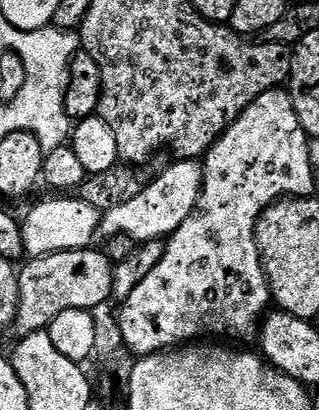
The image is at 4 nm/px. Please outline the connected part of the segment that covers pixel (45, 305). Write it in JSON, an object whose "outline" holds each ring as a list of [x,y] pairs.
{"outline":[[[94,248],[62,250],[59,253],[45,254],[26,261],[27,265],[23,269],[21,267],[18,273],[19,307],[16,329],[19,329],[19,334],[47,330],[62,311],[69,311],[72,308],[97,311],[96,309],[100,308],[106,300],[108,302],[111,300],[114,265],[100,250]]]}

